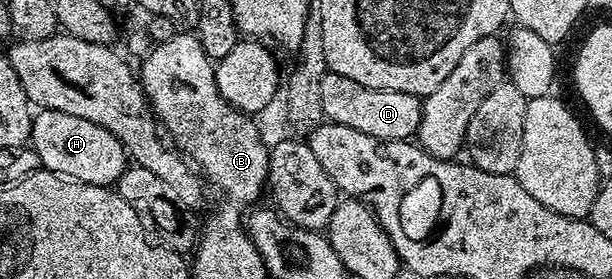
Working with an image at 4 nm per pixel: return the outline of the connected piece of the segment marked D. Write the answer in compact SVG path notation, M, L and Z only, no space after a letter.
M328 72L322 81L321 99L324 116L332 124L355 127L355 131L363 131L363 135L371 135L380 141L408 141L421 122L422 98L403 91L363 87L363 83L347 79L347 75Z

